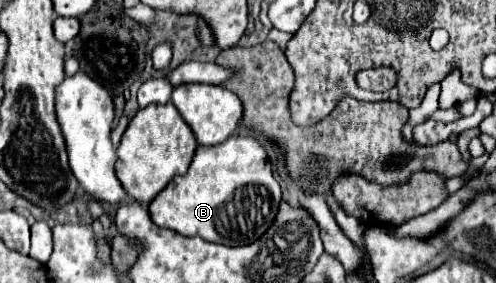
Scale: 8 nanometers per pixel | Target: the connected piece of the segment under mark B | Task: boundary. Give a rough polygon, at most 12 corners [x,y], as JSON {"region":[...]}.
{"region":[[256,137],[200,145],[150,203],[158,227],[240,247],[282,193]]}

